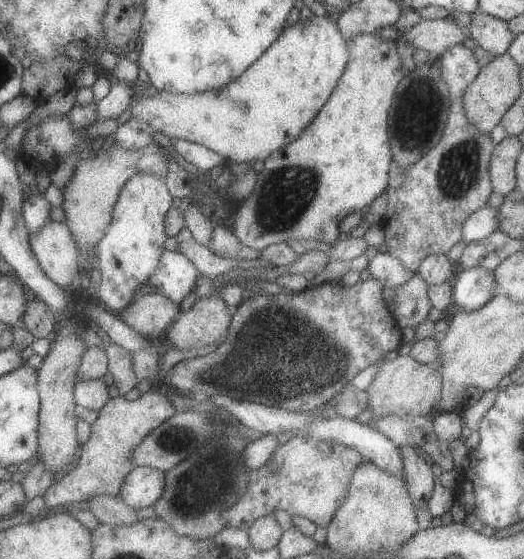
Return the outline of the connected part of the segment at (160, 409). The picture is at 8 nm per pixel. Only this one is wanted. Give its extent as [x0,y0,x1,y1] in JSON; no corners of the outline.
[45,389,178,511]

